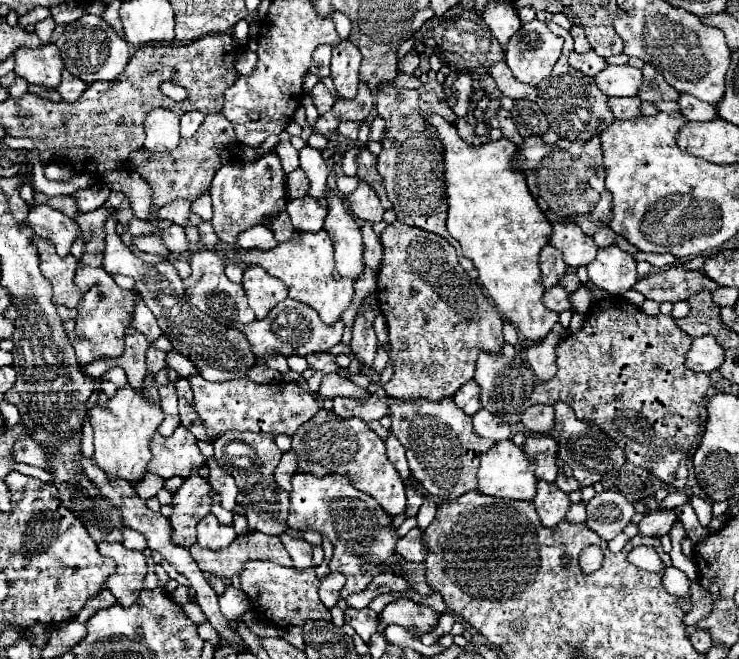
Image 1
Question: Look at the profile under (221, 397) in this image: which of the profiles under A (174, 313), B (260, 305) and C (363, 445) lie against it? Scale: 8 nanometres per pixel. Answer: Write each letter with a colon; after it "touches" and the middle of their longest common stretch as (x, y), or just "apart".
A: touches (219, 381)
B: apart
C: touches (304, 423)

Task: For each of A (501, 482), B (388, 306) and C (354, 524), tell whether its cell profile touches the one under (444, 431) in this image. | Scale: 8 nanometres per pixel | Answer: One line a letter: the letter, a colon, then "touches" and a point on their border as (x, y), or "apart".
A: touches (478, 466)
B: touches (419, 398)
C: apart

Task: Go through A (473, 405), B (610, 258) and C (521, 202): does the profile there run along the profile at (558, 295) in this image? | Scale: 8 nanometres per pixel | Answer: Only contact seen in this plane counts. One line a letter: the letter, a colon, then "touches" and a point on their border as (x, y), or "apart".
A: apart
B: apart
C: touches (545, 305)

